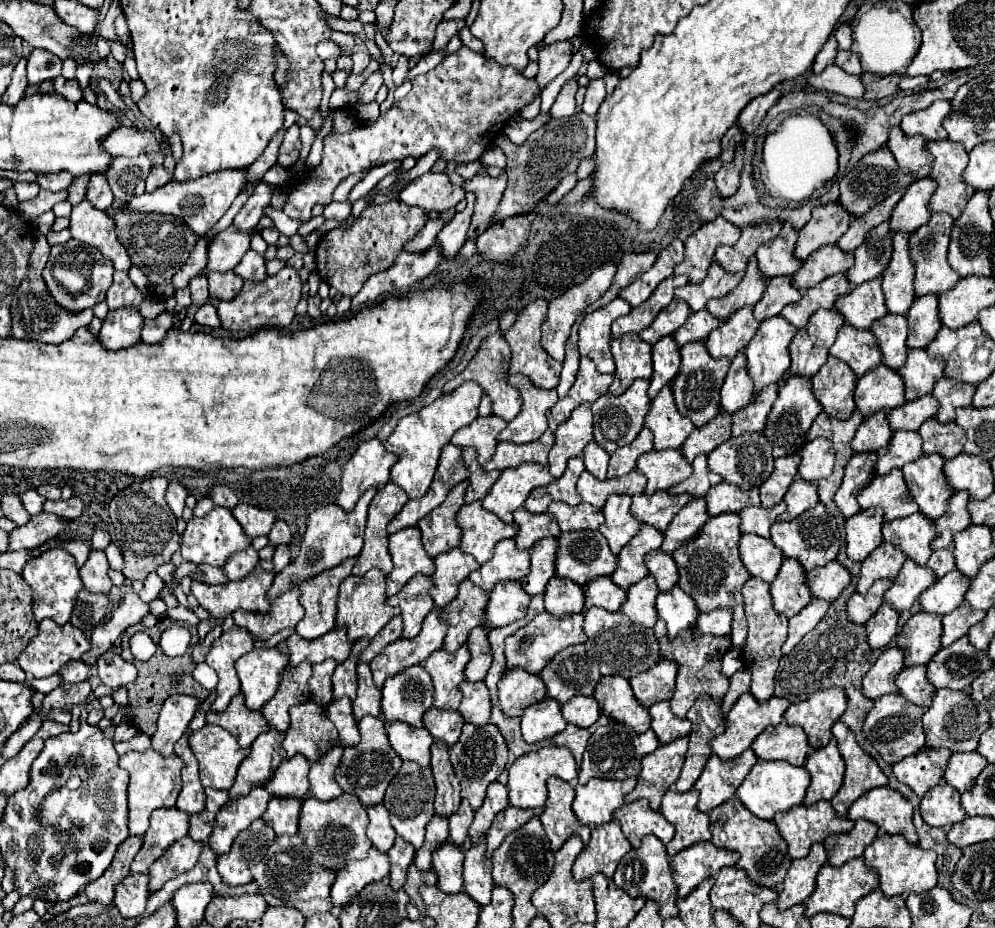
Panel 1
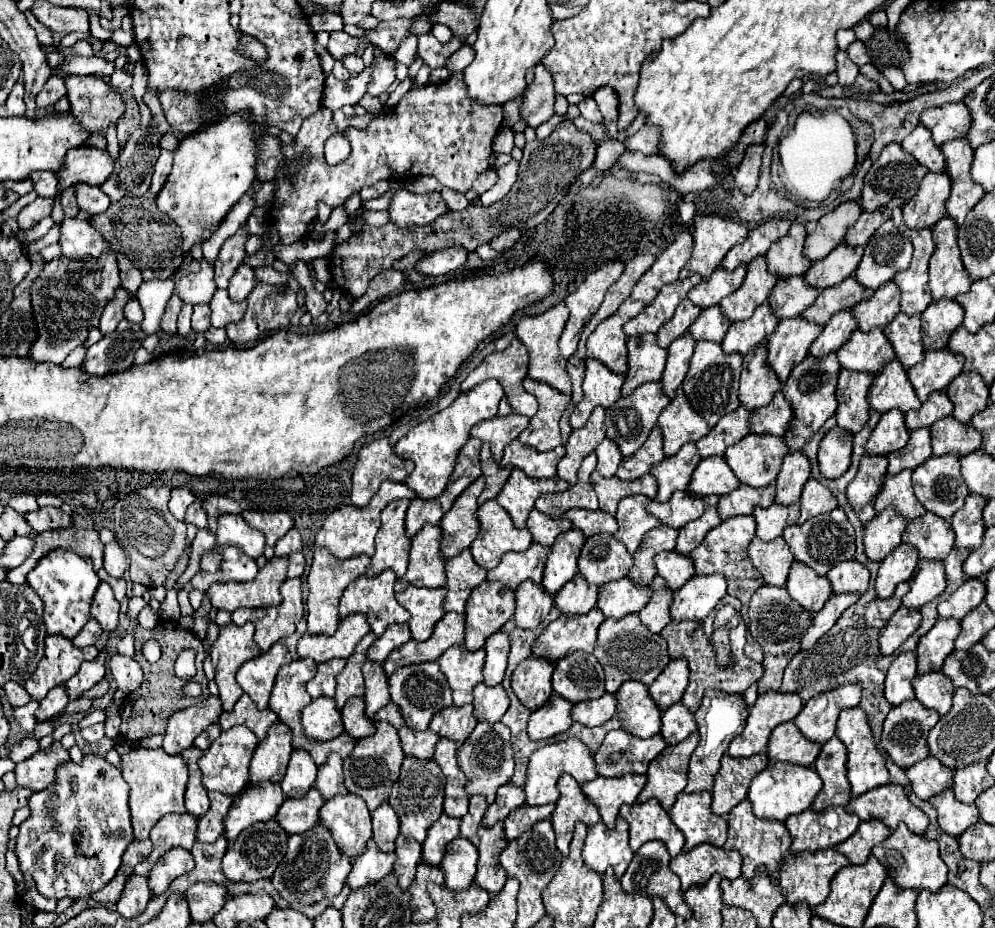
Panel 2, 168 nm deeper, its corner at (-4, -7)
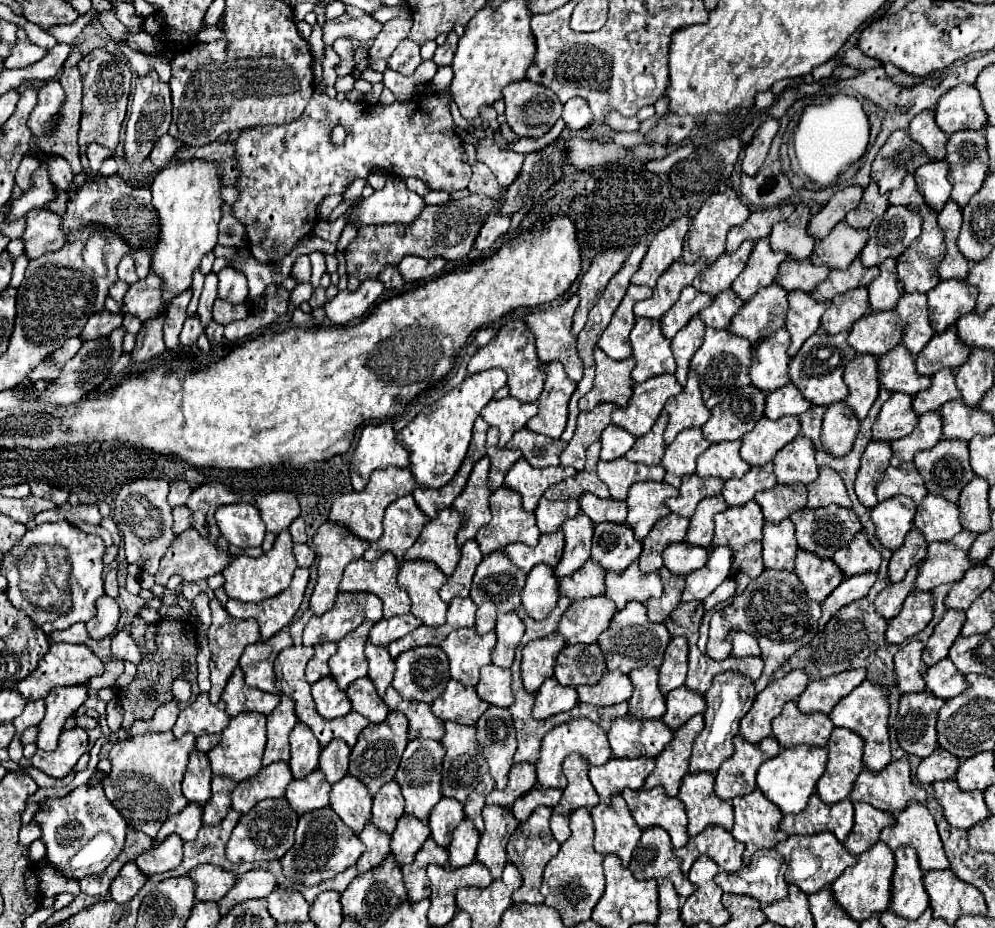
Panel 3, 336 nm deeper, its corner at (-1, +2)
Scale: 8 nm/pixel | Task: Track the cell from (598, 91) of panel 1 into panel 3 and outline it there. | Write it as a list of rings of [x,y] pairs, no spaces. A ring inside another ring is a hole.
[[[575,97],[575,99],[569,99],[565,105],[563,105],[563,115],[561,119],[565,121],[565,127],[569,129],[583,129],[587,127],[587,123],[593,119],[591,115],[591,109],[587,107],[587,101]]]

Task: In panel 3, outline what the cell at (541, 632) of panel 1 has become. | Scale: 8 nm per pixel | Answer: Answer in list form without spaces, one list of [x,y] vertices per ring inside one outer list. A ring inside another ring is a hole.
[[[605,595],[573,601],[559,623],[559,633],[567,645],[597,643],[597,637],[609,627],[615,611],[615,603]]]

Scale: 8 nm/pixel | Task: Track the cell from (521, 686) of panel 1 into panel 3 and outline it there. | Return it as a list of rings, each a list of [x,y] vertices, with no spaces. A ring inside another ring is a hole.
[[[551,633],[547,637],[531,641],[523,649],[521,673],[523,673],[523,685],[527,687],[527,691],[535,693],[547,677],[553,677],[553,665],[563,647],[565,647],[563,639]]]

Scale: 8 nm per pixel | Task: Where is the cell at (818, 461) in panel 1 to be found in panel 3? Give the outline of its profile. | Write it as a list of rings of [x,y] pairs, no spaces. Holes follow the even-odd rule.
[[[837,401],[827,407],[821,431],[825,451],[837,457],[847,455],[855,443],[857,433],[859,433],[859,419],[855,419],[855,413],[843,401]]]

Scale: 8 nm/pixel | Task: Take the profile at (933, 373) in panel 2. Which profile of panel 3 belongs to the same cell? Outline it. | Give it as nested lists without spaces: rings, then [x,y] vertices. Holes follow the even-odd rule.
[[[957,327],[937,333],[925,349],[917,355],[917,373],[919,375],[935,375],[937,371],[949,367],[957,369],[963,361],[967,361],[971,349],[959,341]]]

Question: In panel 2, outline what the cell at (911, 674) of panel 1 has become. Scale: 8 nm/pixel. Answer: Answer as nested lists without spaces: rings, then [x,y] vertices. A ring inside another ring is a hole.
[[[930,672],[930,674],[918,674],[912,680],[916,700],[930,710],[936,710],[940,716],[950,710],[954,686],[950,684],[950,678],[946,678],[942,672]]]

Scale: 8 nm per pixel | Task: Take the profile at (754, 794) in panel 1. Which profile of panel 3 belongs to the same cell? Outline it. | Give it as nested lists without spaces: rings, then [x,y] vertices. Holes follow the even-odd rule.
[[[791,747],[783,749],[777,757],[765,761],[757,771],[757,787],[771,799],[781,813],[799,813],[805,809],[807,799],[815,791],[817,779],[823,775],[829,753],[825,747]]]

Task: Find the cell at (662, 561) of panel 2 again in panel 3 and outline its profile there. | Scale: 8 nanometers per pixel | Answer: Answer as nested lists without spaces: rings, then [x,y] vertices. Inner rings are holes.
[[[673,543],[663,551],[665,567],[675,575],[689,575],[691,571],[701,569],[709,559],[707,549],[691,543]]]

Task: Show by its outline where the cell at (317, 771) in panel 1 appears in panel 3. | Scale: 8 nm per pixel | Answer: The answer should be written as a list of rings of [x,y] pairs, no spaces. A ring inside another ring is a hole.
[[[335,739],[327,747],[323,747],[321,759],[319,759],[319,769],[323,771],[323,775],[327,777],[327,781],[331,785],[347,775],[349,755],[351,755],[351,747],[347,743],[343,743],[343,739]]]

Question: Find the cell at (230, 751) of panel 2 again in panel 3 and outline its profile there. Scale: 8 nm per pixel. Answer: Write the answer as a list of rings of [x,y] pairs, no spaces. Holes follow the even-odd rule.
[[[239,713],[237,717],[233,717],[229,727],[221,733],[223,737],[221,743],[207,753],[213,775],[227,775],[227,777],[233,777],[233,781],[237,783],[253,777],[263,767],[261,757],[263,757],[265,743],[267,743],[265,723],[267,723],[267,717],[257,715],[257,713]]]

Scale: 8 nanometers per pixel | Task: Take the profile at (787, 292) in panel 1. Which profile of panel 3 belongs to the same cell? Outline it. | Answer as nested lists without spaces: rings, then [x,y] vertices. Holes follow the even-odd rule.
[[[787,259],[779,265],[779,273],[775,277],[775,283],[787,291],[811,293],[827,275],[829,275],[827,267],[815,267],[809,259],[807,261]]]

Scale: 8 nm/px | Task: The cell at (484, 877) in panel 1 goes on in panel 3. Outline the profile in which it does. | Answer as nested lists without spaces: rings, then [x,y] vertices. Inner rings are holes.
[[[487,805],[483,809],[483,819],[485,819],[485,831],[477,847],[477,861],[491,871],[493,879],[499,879],[507,863],[505,845],[513,835],[513,831],[517,829],[519,821],[513,819],[509,807],[499,805]]]

